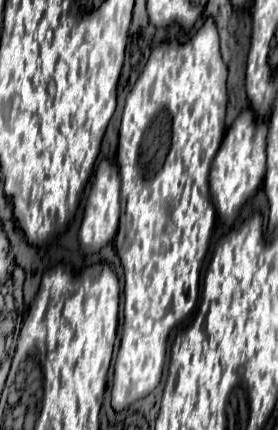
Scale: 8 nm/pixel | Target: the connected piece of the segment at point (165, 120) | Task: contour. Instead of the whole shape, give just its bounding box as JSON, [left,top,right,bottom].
[111,18,227,412]

